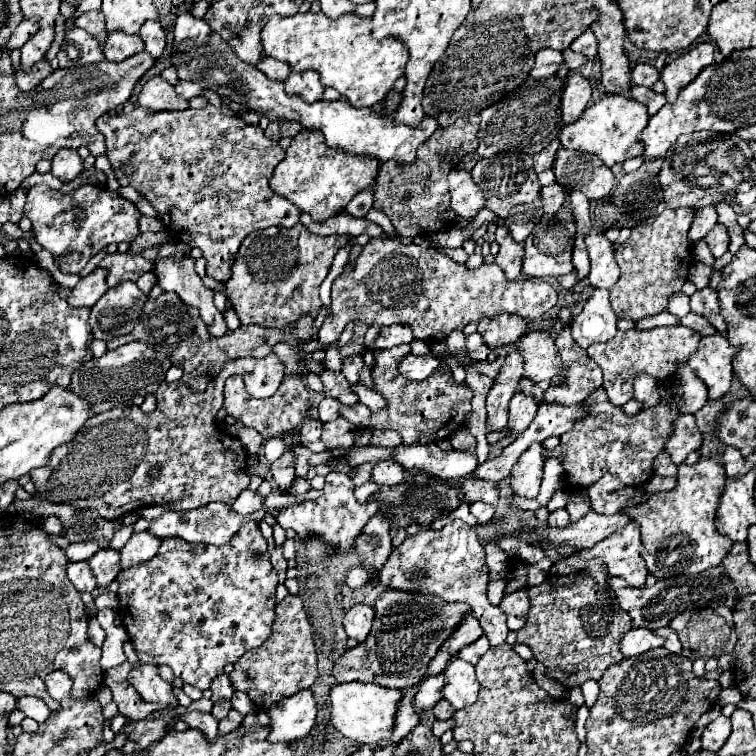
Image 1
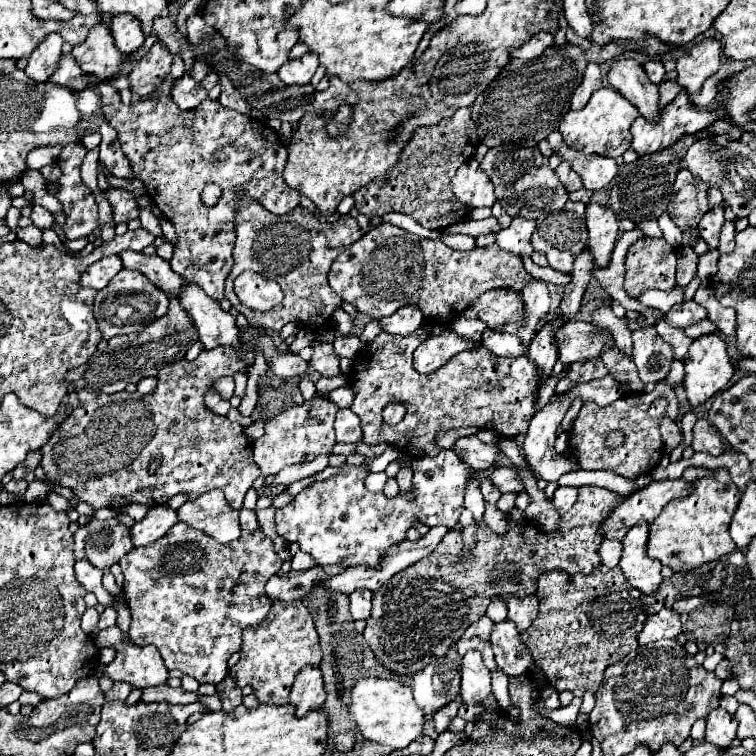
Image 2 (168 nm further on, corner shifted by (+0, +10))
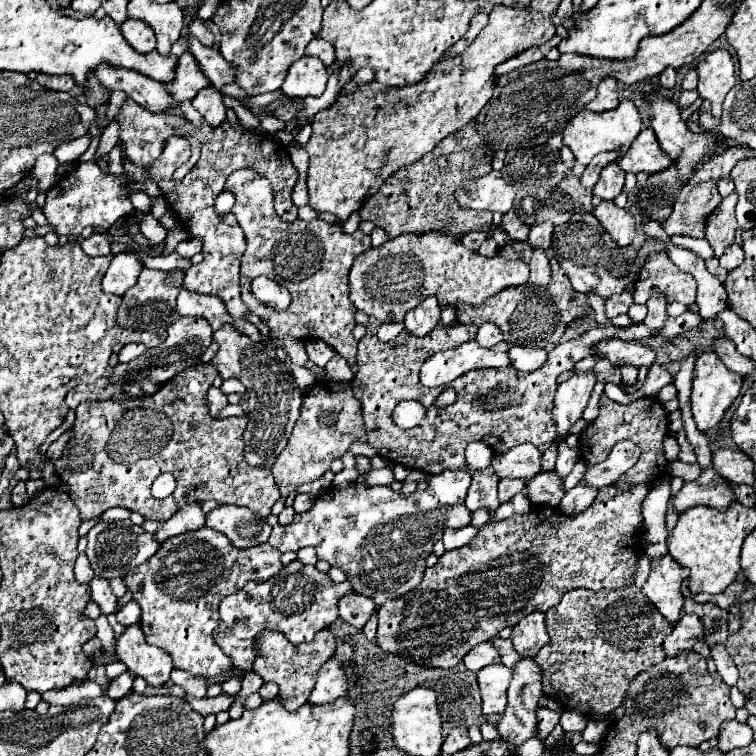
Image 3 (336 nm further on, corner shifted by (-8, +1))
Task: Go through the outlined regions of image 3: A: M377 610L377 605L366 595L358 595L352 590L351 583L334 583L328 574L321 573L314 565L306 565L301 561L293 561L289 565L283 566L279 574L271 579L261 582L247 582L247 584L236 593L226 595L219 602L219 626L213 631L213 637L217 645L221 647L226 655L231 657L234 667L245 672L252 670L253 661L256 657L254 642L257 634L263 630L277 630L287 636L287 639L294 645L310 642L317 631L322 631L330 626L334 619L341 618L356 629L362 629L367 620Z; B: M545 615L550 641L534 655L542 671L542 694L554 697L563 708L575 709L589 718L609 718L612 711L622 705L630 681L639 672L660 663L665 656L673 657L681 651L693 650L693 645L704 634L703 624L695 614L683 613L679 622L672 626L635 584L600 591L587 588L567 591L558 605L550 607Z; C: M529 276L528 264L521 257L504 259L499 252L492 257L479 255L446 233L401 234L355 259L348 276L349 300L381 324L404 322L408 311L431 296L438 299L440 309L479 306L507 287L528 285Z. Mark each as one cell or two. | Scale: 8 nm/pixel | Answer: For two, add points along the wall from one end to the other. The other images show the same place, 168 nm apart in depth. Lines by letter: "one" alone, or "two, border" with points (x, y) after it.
A: two, border (353, 593), (345, 594), (338, 601), (339, 616)
B: two, border (673, 626), (661, 643), (665, 655)
C: one

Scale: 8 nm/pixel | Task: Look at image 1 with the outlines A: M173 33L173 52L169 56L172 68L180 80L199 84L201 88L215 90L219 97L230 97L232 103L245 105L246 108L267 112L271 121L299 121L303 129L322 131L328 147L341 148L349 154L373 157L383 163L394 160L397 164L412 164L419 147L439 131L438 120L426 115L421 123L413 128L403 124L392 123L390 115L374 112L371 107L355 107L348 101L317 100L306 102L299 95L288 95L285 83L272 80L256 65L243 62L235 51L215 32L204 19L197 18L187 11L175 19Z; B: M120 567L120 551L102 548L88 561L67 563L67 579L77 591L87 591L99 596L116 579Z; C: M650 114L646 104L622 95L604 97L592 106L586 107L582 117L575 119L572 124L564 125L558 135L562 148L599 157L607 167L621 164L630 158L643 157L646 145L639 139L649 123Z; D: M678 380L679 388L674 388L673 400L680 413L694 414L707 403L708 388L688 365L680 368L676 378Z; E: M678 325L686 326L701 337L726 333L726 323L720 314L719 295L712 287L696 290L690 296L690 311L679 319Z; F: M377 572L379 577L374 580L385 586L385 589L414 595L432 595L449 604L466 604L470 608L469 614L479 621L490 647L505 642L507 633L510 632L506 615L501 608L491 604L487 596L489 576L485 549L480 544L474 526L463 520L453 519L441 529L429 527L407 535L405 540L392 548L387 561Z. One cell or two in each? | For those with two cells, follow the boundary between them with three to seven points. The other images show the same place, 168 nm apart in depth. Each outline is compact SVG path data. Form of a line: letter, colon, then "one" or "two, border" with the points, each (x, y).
A: one
B: two, border (88, 561), (88, 566), (95, 579), (95, 587), (91, 592)
C: one
D: one
E: two, border (690, 311), (692, 310), (702, 315), (718, 332)
F: one

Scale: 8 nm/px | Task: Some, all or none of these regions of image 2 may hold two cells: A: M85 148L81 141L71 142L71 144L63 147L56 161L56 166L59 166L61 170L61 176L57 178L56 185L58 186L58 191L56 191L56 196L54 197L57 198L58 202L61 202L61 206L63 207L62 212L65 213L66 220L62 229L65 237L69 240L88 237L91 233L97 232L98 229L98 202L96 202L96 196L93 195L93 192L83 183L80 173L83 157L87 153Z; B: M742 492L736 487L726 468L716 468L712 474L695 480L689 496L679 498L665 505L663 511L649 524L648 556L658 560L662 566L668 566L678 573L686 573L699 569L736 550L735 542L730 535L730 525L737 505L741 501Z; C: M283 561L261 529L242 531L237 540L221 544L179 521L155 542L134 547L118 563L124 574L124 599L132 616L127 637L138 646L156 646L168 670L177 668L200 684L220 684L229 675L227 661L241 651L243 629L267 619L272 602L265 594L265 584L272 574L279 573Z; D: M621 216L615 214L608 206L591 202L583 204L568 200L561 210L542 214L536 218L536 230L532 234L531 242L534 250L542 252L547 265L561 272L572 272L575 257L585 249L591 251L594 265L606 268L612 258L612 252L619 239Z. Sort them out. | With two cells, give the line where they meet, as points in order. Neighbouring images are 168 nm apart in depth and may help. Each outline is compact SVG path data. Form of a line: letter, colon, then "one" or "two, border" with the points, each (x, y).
A: one
B: one
C: one
D: two, border (586, 205), (586, 227), (587, 248)

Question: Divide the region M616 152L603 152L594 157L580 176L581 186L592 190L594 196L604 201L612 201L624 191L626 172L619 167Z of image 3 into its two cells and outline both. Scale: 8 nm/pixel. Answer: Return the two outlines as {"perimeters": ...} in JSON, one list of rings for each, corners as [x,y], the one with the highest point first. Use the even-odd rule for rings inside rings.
{"perimeters":[[[[603,152],[594,157],[594,159],[586,165],[587,167],[585,167],[583,175],[580,176],[579,181],[581,182],[581,186],[587,190],[592,190],[595,184],[597,184],[601,169],[608,163],[616,162],[618,158],[619,156],[616,152]]],[[[608,163],[600,171],[597,184],[592,189],[593,195],[604,201],[612,201],[624,191],[625,174],[618,163]]]]}

